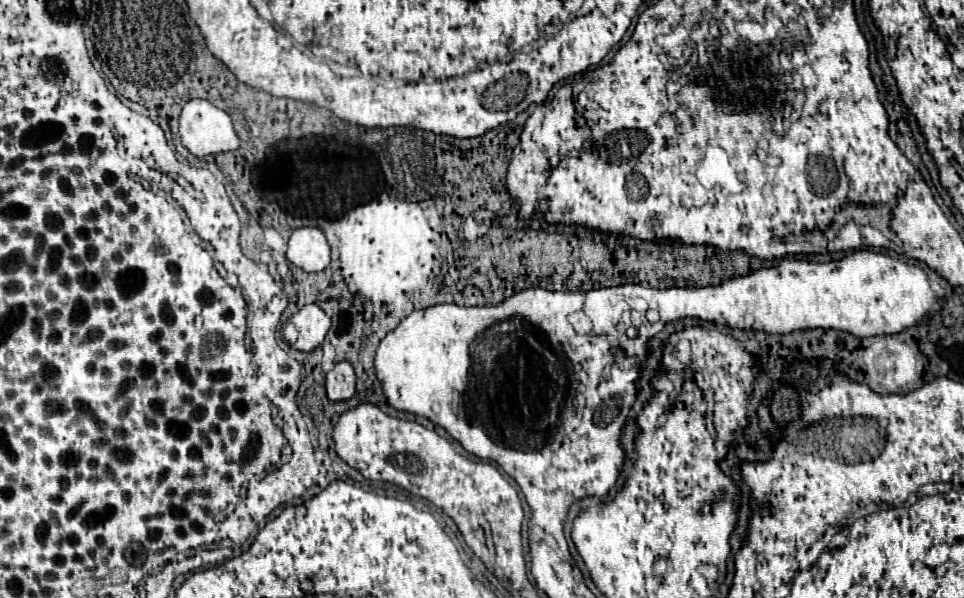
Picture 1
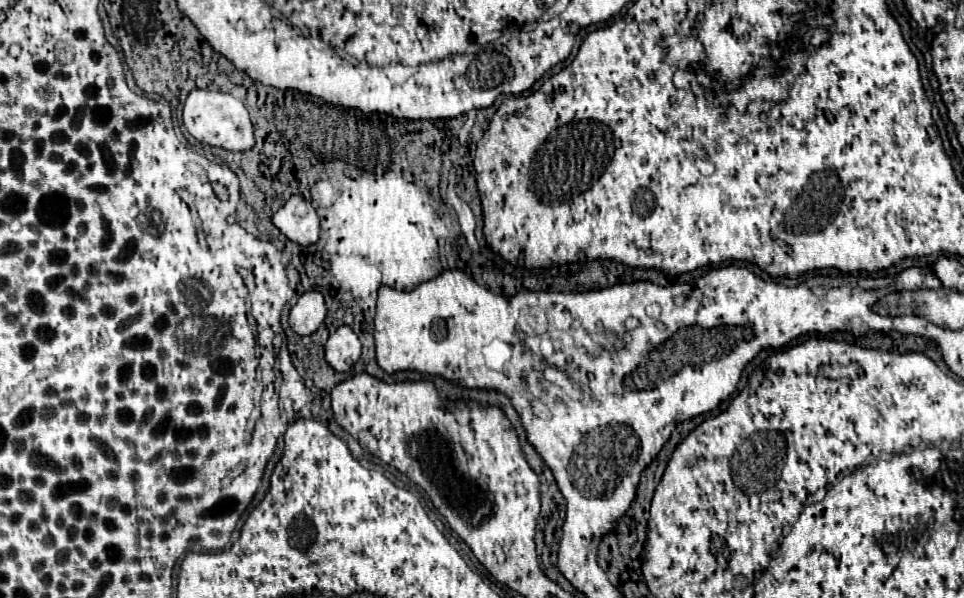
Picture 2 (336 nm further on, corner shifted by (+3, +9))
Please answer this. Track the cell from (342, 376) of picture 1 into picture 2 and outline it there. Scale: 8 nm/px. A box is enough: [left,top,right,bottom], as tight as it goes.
[325,326,361,372]

